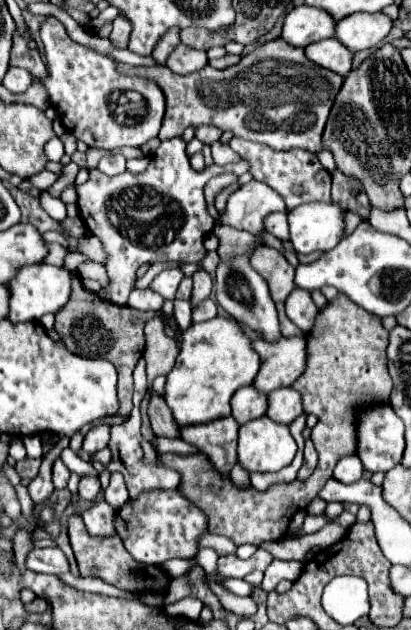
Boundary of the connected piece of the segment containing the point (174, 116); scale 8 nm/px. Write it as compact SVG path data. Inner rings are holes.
M282 38L266 42L262 48L254 50L250 56L244 56L236 66L226 70L206 66L200 72L180 76L170 72L166 66L154 68L134 68L128 64L118 66L122 72L140 74L160 82L160 88L164 90L166 96L166 116L158 134L160 140L174 138L176 134L182 134L188 126L198 128L202 124L212 124L218 126L220 130L234 132L234 136L238 138L262 142L274 146L276 150L306 148L312 154L318 154L322 150L324 124L328 120L334 98L344 82L344 76L310 62L304 54L304 48L296 48ZM260 60L272 62L272 66L266 68L266 76L264 74L258 76L258 80L262 80L258 84L256 80L252 80L256 78L252 74L258 72L256 64ZM240 72L242 86L238 80ZM270 78L272 78L270 84L264 82Z

